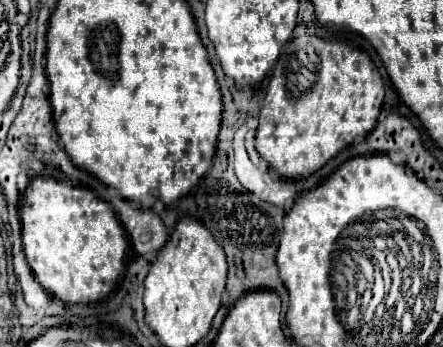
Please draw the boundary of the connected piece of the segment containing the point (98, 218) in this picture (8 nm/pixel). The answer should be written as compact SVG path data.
M36 177L28 185L20 215L22 215L22 241L26 259L36 279L50 295L58 297L66 305L90 305L108 299L108 295L116 289L118 281L122 279L126 267L124 257L128 243L124 229L118 225L106 201L96 197L90 189L72 187L68 181Z

